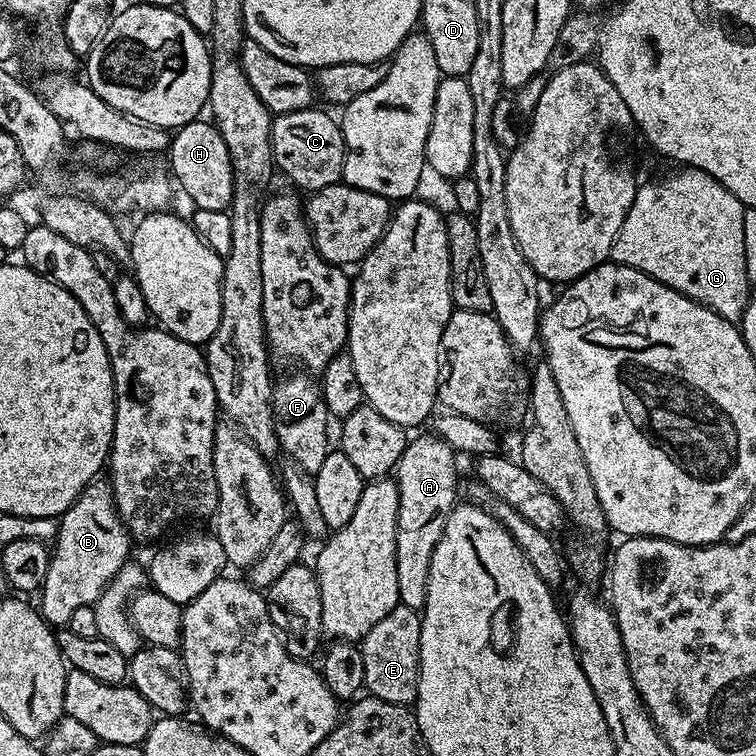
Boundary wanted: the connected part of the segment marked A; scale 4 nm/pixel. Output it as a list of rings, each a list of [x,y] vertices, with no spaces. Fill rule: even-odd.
[[[435,434],[413,435],[402,458],[398,458],[394,479],[398,486],[398,526],[396,527],[396,569],[400,603],[417,610],[426,602],[426,586],[430,582],[430,558],[434,546],[446,530],[446,522],[458,503],[456,497],[456,460],[458,453]]]

